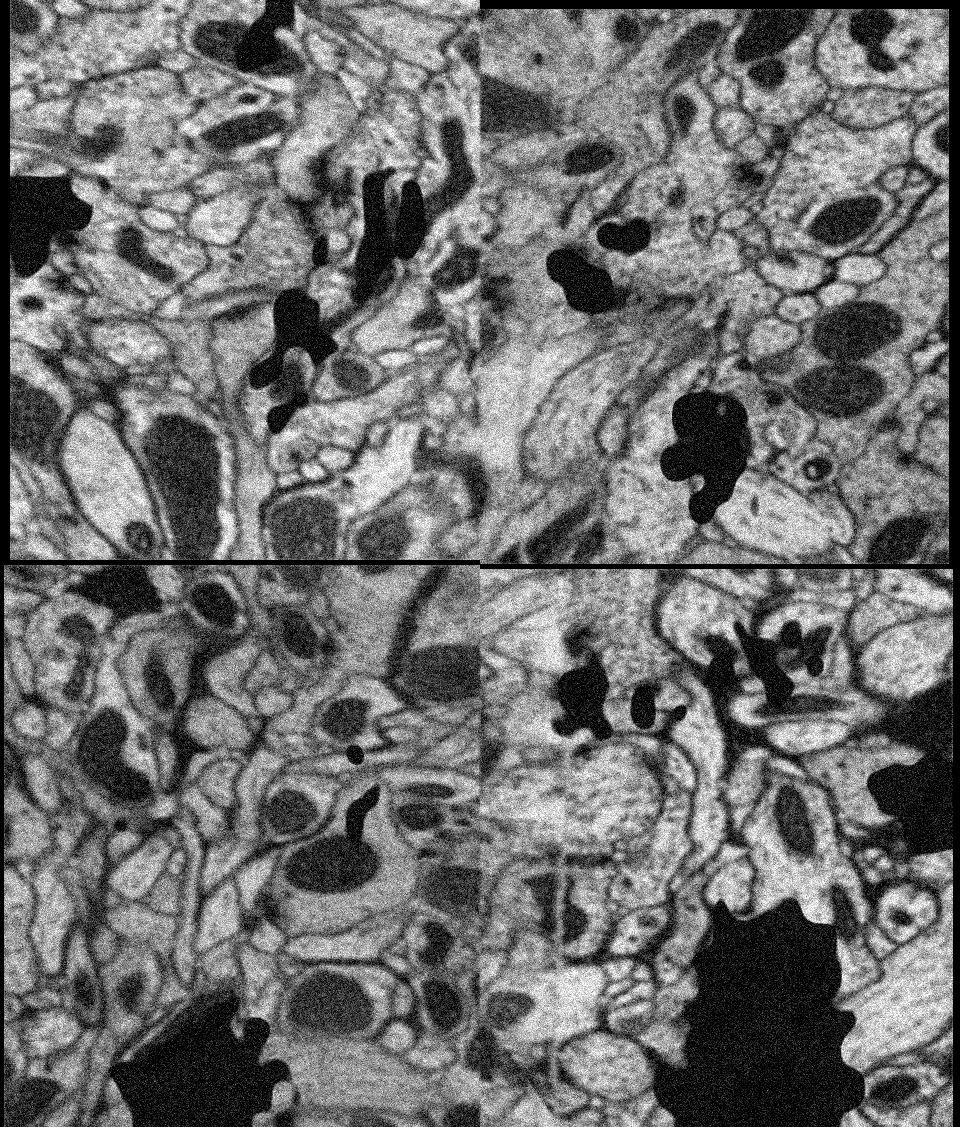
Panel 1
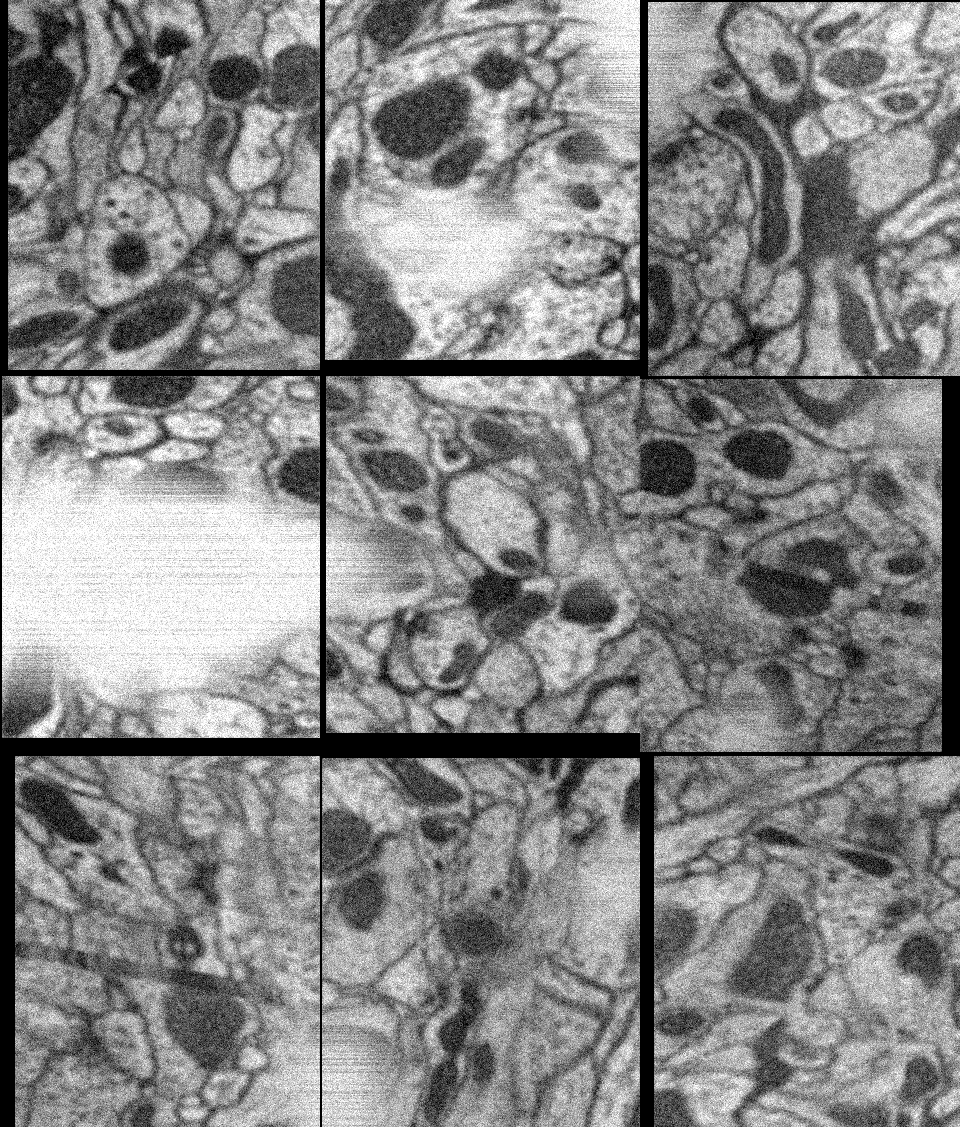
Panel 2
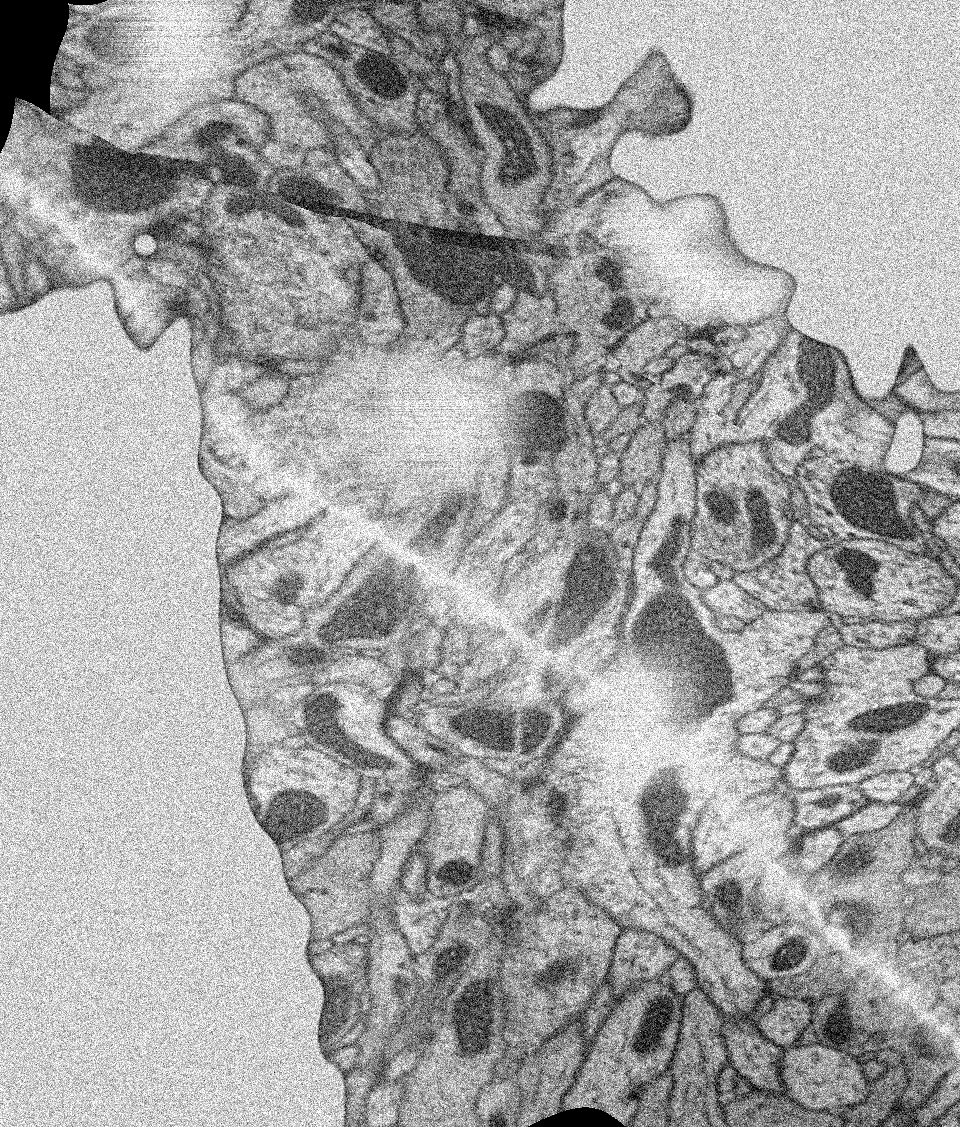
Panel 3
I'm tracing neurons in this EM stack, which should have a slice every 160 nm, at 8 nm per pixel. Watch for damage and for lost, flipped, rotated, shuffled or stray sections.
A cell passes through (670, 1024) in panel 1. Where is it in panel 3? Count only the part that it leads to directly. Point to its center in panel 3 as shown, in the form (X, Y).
(645, 455)

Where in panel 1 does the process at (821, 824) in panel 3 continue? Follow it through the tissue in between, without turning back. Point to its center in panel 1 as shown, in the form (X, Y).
(788, 270)

